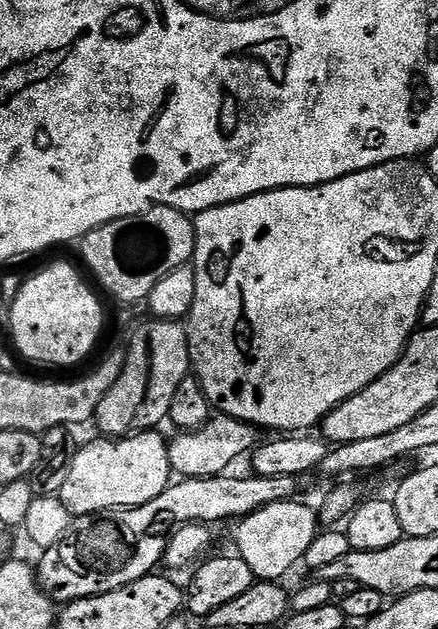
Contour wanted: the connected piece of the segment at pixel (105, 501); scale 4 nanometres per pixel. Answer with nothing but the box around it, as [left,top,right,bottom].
[58,430,173,517]

